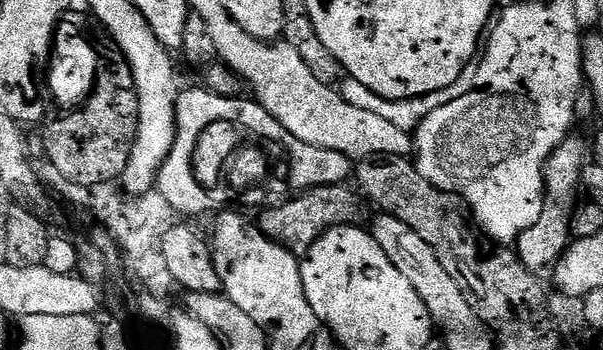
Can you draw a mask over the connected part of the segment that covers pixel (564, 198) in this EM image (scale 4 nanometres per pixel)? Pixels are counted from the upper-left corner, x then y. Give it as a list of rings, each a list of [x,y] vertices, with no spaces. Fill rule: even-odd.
[[[576,133],[569,134],[568,138],[558,145],[558,149],[550,153],[544,166],[542,215],[538,217],[538,221],[534,221],[534,225],[530,225],[530,229],[522,232],[514,244],[514,250],[521,262],[531,272],[540,273],[543,267],[551,268],[556,260],[567,251],[572,234],[572,213],[578,206],[576,191],[578,195],[585,166],[584,143],[576,136]]]

